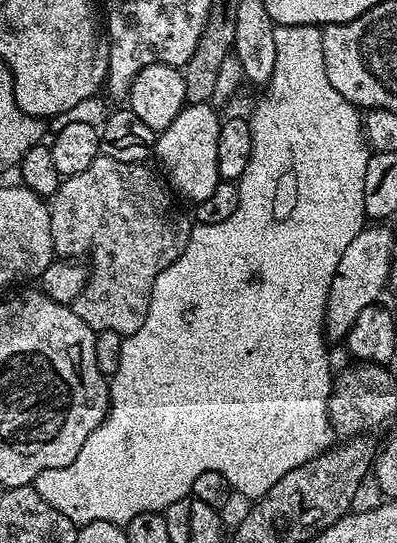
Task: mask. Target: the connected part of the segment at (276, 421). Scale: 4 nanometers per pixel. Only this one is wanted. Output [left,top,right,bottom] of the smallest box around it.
[34,24,370,526]

